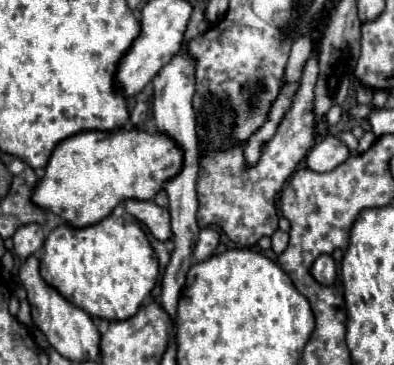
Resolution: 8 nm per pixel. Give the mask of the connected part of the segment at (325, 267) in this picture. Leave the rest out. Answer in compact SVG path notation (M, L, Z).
M321 254L313 266L311 266L311 276L319 282L319 284L325 284L325 286L331 286L335 282L335 262L329 254Z

